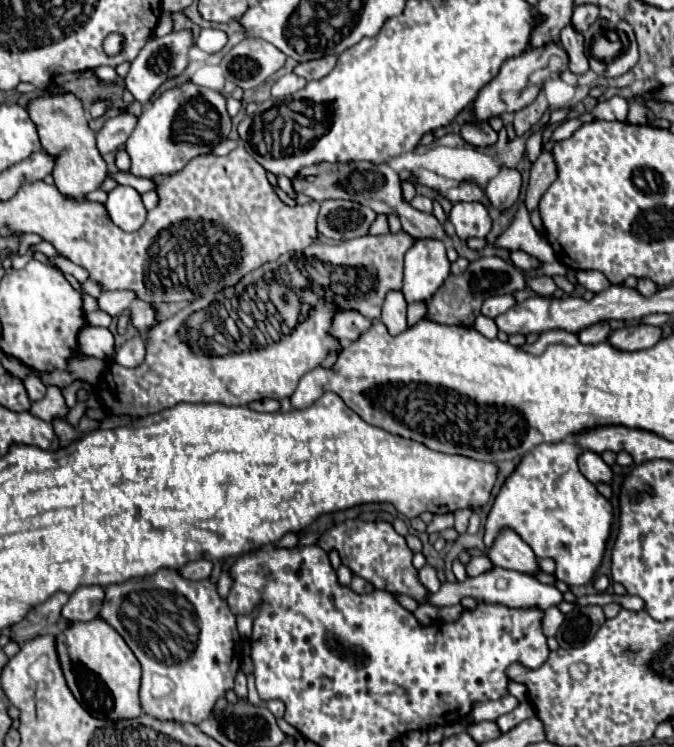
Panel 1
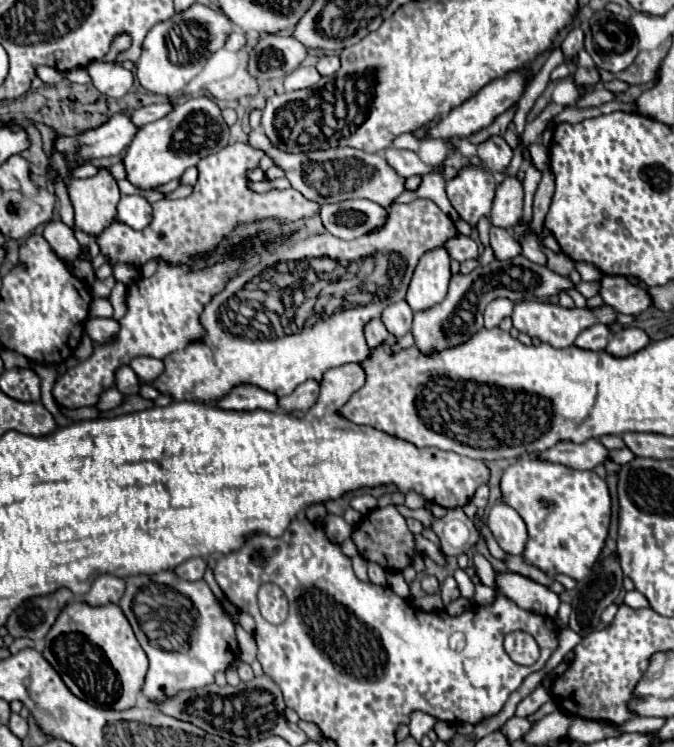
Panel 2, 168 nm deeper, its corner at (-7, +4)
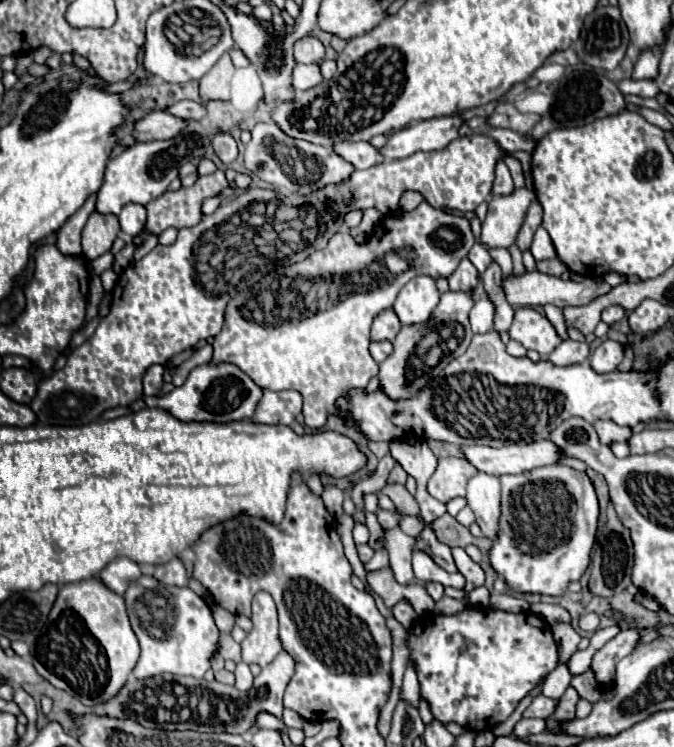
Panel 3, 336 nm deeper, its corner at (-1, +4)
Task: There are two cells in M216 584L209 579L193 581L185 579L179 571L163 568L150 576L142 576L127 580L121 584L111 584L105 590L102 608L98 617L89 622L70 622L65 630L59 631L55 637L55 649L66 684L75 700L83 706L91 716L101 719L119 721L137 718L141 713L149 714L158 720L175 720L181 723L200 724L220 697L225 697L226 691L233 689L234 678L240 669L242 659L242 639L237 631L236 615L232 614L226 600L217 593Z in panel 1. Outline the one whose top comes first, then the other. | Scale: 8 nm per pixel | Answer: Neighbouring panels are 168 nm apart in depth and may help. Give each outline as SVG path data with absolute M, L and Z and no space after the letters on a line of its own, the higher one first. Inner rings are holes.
M168 568L106 587L98 618L106 620L119 632L139 660L142 668L140 704L142 711L149 716L197 725L214 710L218 699L233 689L242 659L242 639L237 631L236 615L217 592L216 584L209 579L185 579L179 571Z
M96 617L89 622L69 621L69 626L56 634L55 649L69 690L91 716L119 721L143 713L139 698L140 662L106 620Z

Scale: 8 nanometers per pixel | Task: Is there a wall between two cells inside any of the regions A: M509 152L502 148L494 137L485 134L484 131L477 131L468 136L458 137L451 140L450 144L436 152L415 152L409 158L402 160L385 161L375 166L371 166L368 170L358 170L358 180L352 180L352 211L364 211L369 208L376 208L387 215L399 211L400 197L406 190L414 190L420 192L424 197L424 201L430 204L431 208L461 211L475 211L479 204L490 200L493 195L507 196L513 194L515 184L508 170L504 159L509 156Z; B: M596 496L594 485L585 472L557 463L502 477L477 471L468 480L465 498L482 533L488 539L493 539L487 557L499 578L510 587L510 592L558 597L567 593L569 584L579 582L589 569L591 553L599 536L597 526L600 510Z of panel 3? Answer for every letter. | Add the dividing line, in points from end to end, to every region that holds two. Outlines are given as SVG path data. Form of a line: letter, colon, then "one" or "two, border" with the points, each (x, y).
A: two, border (502, 161), (494, 169), (494, 179), (490, 190), (492, 195)
B: two, border (500, 477), (500, 513), (497, 533), (492, 538)

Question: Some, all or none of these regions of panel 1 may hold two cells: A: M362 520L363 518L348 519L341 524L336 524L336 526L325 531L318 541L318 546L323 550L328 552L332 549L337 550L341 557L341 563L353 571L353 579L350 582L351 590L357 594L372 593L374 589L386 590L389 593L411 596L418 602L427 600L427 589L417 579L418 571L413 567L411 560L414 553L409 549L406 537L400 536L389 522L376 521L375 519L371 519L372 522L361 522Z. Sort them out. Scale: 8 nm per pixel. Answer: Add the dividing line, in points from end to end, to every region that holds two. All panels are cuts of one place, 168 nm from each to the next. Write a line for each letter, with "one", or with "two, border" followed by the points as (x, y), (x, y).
A: two, border (354, 575), (356, 574), (366, 579), (374, 588)

